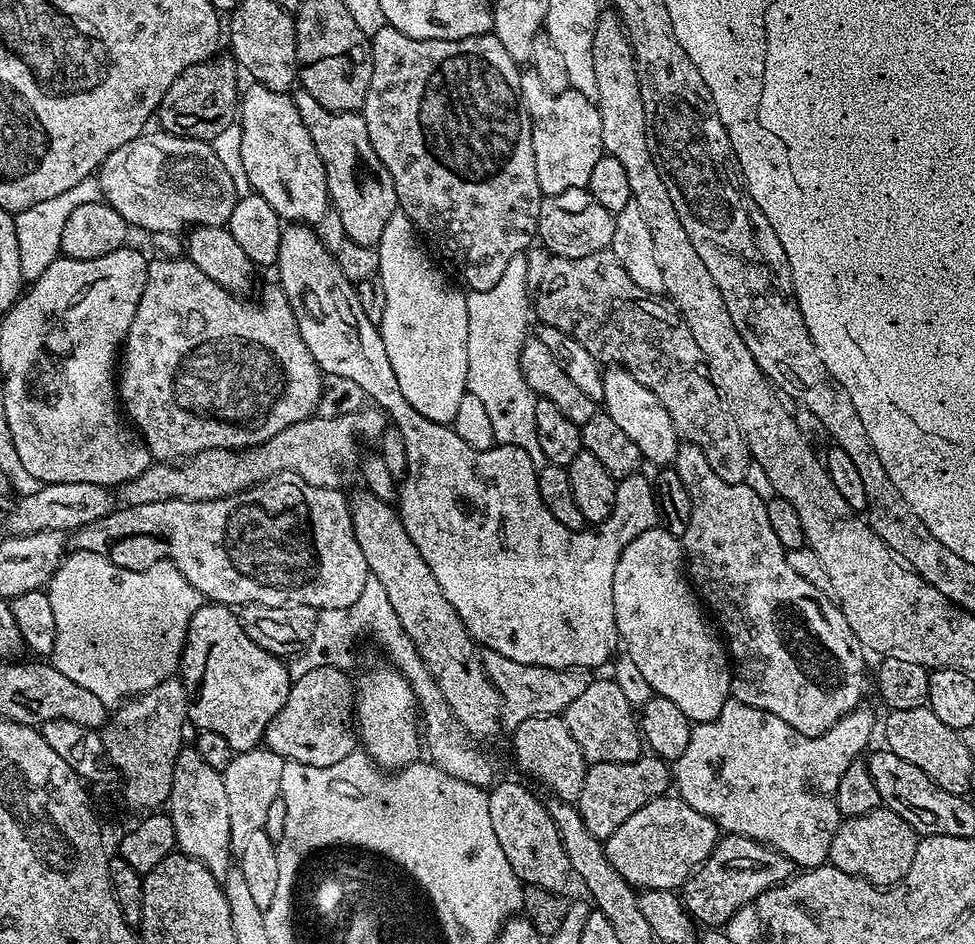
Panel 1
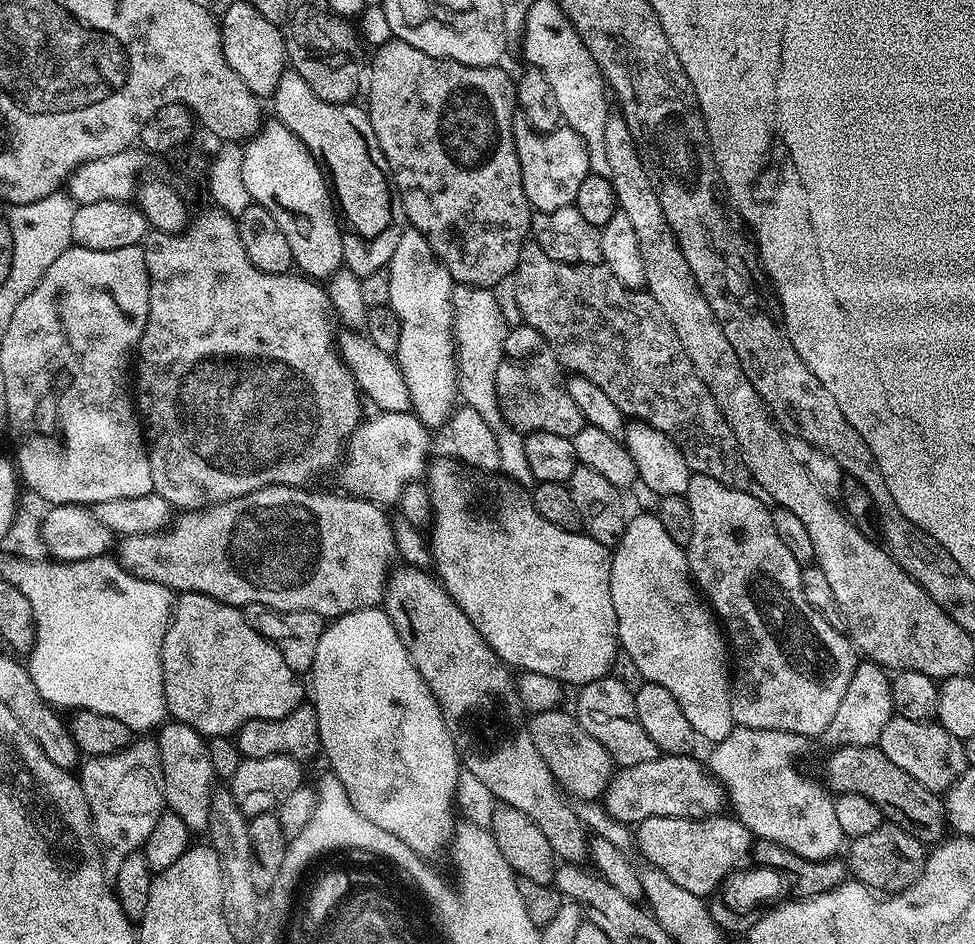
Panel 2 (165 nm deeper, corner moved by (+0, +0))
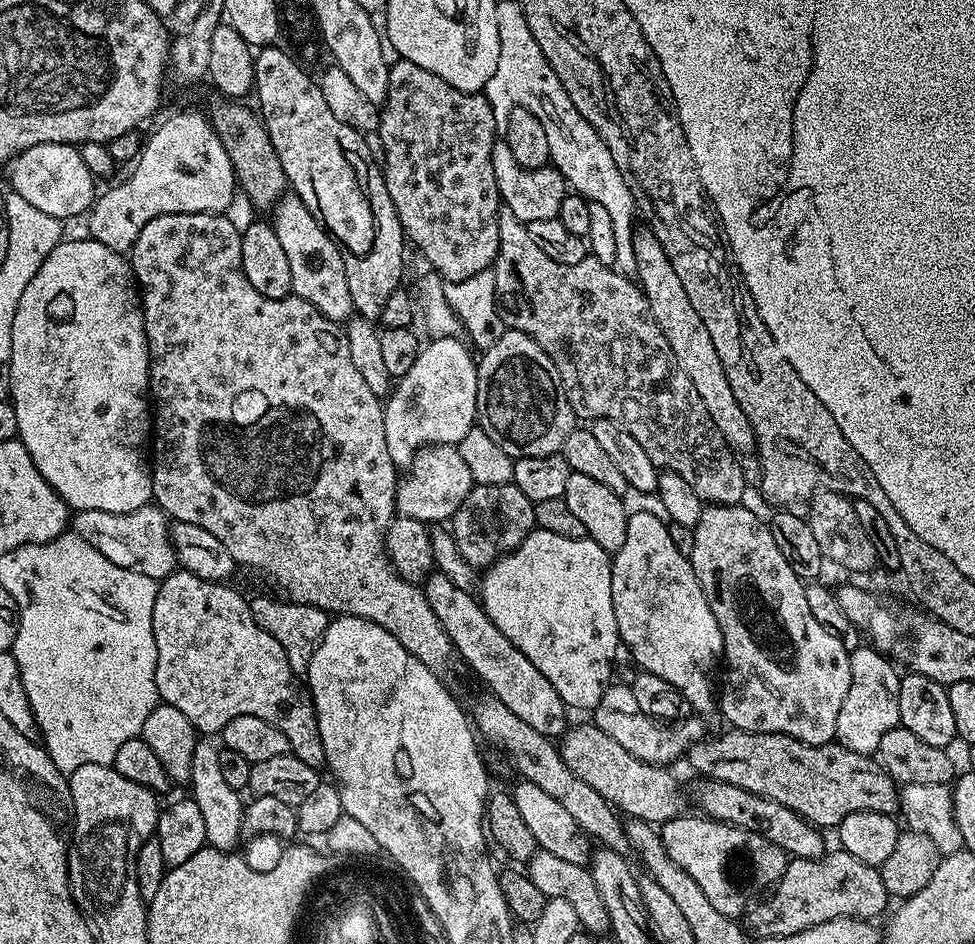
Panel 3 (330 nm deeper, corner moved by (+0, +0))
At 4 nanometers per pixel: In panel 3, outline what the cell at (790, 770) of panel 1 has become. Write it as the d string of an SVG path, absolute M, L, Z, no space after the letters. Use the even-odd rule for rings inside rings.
M872 646L851 649L848 657L850 658L850 690L846 690L842 710L838 710L838 726L836 727L834 740L835 743L841 744L843 748L849 748L863 756L872 756L879 753L882 734L900 727L898 694L900 693L901 673L896 672L895 666L888 661L889 657L885 653L877 652L875 647Z

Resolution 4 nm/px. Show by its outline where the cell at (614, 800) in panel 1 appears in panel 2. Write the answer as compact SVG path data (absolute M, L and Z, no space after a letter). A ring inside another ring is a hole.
M661 754L650 762L638 762L638 766L620 768L612 778L602 803L615 820L629 826L639 826L646 818L688 816L692 813L695 819L707 820L725 811L726 789L696 758Z

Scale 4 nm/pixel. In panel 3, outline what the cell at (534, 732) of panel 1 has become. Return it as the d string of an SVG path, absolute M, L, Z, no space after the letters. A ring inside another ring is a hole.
M595 723L580 724L577 728L569 727L559 737L558 747L560 757L564 759L566 766L570 766L575 776L582 778L586 786L594 786L594 790L598 790L598 794L602 794L602 798L606 798L613 809L621 813L624 811L625 817L659 826L664 821L681 815L680 788L676 785L675 778L668 773L671 771L667 767L647 764L634 758L630 750L622 750L622 746L614 742L614 738L602 734Z

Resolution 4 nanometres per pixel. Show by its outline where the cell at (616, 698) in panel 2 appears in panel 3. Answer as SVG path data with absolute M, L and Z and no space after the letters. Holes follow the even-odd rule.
M627 683L609 684L607 690L602 694L598 706L594 709L594 716L596 716L594 723L597 728L602 730L602 734L614 738L614 742L618 742L618 746L622 746L622 750L630 750L630 754L634 754L634 758L647 764L672 766L679 756L681 759L687 753L694 742L699 742L706 736L702 722L704 720L699 715L689 715L683 722L669 726L667 723L651 720L649 716L642 714L638 701L635 700L632 689Z

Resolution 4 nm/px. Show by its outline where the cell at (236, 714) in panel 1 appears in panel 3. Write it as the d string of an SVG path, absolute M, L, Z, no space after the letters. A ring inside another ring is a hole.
M177 570L159 581L154 598L154 642L156 643L156 689L163 703L182 710L197 733L223 733L225 726L242 714L262 718L286 734L291 755L317 770L325 767L322 734L318 734L316 708L305 685L290 670L282 646L258 626L252 617L249 597L224 582L203 580L192 572Z

